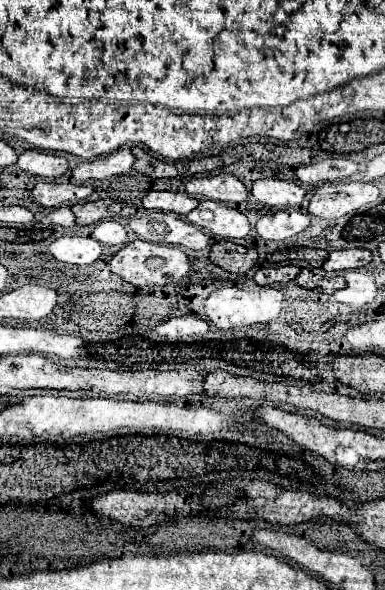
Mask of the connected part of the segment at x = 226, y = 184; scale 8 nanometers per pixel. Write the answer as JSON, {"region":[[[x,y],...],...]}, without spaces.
{"region":[[[235,175],[193,177],[187,181],[185,191],[195,199],[213,199],[229,205],[237,205],[247,199],[247,189]]]}

